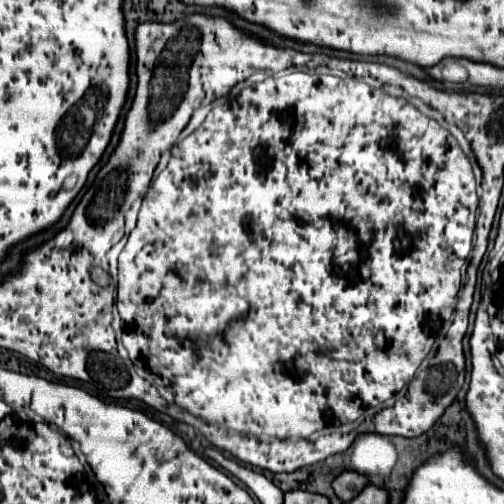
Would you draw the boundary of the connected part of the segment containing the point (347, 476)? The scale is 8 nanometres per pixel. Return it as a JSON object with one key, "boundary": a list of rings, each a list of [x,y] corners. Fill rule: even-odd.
{"boundary":[[[342,472],[334,482],[332,482],[332,490],[334,494],[342,500],[342,502],[348,502],[352,500],[364,486],[368,484],[368,478],[366,476],[360,476],[358,472]]]}

